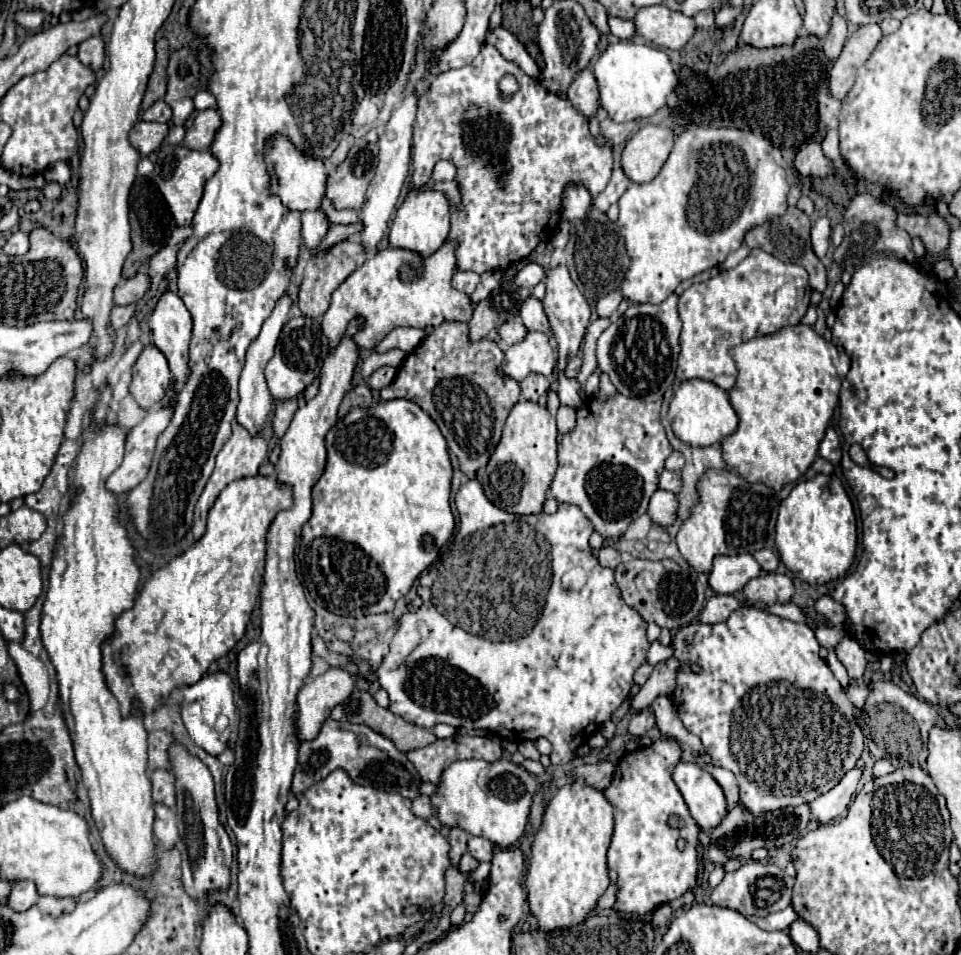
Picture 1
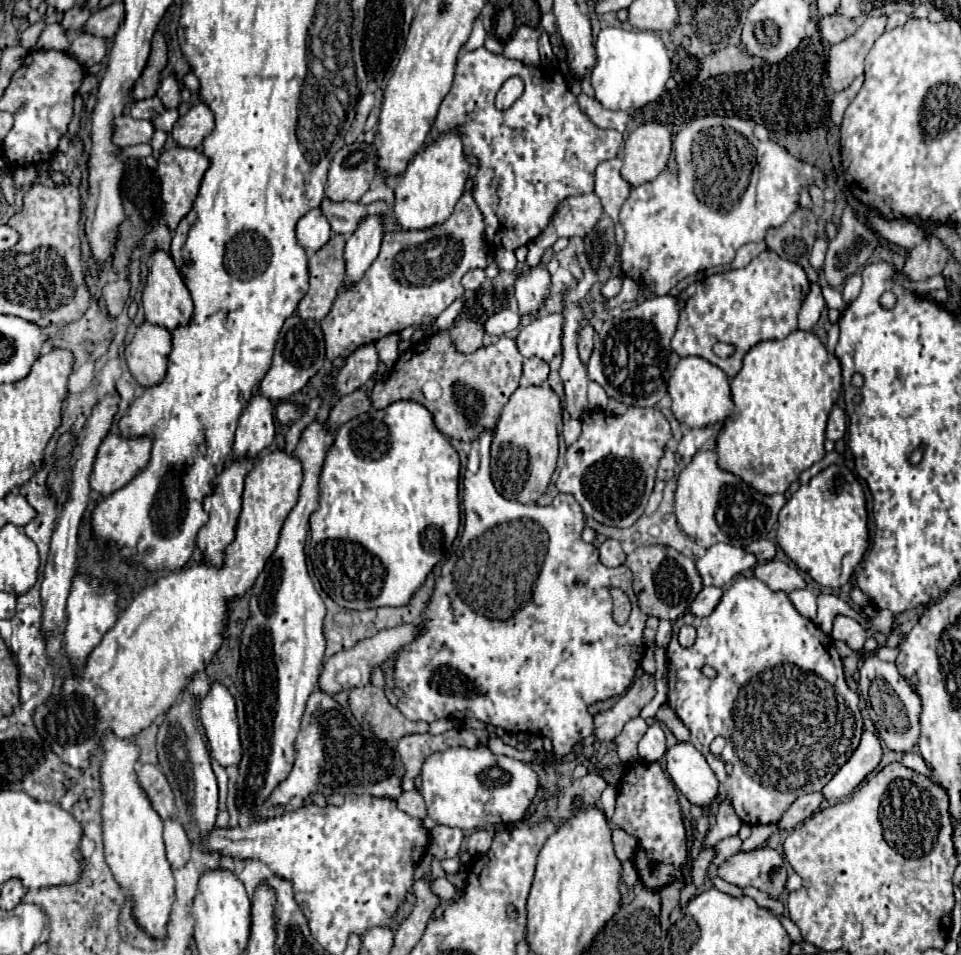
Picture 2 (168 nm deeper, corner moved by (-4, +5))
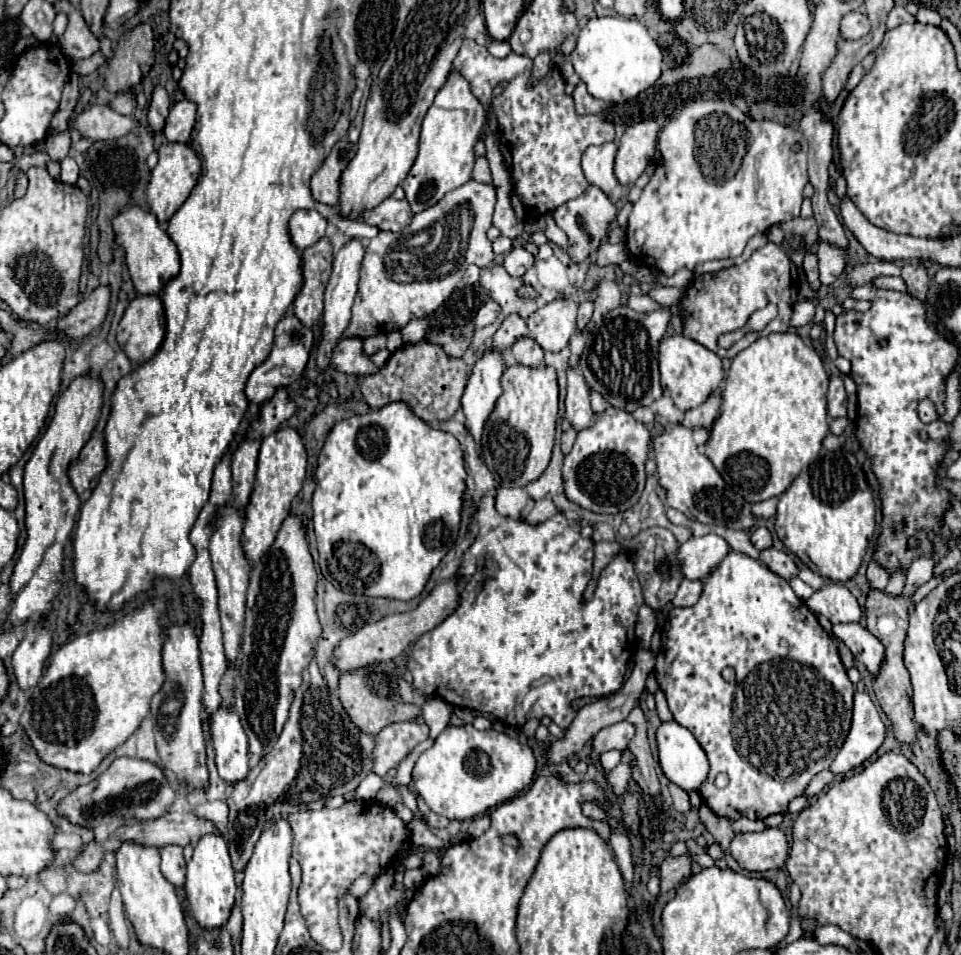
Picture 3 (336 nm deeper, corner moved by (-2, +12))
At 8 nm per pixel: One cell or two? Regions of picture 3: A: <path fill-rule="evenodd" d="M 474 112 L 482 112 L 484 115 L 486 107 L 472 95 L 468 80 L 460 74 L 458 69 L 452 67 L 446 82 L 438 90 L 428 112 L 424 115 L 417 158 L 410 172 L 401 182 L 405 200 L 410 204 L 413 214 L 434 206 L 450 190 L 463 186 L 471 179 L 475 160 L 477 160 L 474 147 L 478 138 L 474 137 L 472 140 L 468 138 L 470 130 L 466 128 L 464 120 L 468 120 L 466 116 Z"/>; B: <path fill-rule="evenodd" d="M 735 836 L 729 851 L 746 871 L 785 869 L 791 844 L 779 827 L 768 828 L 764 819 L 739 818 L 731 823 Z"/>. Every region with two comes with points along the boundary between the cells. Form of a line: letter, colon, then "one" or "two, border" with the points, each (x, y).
A: one
B: two, border (767, 827), (759, 831), (735, 833)

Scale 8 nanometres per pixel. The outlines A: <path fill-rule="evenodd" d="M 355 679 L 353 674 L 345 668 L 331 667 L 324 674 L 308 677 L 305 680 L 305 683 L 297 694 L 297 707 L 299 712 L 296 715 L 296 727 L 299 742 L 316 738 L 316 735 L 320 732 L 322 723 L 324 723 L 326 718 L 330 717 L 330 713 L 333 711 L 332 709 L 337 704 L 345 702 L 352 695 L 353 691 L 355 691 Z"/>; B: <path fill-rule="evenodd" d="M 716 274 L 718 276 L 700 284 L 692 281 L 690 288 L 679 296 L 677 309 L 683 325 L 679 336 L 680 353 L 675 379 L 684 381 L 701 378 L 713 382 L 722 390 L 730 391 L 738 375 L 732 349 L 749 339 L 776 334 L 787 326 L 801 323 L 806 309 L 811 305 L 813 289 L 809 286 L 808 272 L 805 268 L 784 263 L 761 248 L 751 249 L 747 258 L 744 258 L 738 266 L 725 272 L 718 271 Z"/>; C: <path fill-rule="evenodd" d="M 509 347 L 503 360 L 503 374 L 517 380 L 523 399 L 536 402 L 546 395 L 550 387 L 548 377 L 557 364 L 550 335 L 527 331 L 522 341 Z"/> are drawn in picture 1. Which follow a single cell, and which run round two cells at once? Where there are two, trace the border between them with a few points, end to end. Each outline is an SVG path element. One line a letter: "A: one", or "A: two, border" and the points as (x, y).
A: one
B: one
C: two, border (547, 377), (542, 373), (531, 372), (519, 383)

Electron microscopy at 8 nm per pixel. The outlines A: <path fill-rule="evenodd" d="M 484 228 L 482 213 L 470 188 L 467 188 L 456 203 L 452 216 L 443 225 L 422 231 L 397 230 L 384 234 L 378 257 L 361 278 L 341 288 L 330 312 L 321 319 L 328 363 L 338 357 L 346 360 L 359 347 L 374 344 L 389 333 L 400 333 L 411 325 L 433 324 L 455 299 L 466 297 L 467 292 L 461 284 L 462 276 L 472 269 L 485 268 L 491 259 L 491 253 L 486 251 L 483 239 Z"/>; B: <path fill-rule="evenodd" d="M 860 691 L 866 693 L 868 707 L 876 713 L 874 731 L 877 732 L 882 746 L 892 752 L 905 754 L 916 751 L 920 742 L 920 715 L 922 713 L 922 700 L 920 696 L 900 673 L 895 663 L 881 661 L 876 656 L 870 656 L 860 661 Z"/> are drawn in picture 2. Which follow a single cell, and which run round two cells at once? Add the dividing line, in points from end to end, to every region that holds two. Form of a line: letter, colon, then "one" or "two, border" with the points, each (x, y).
A: one
B: one

